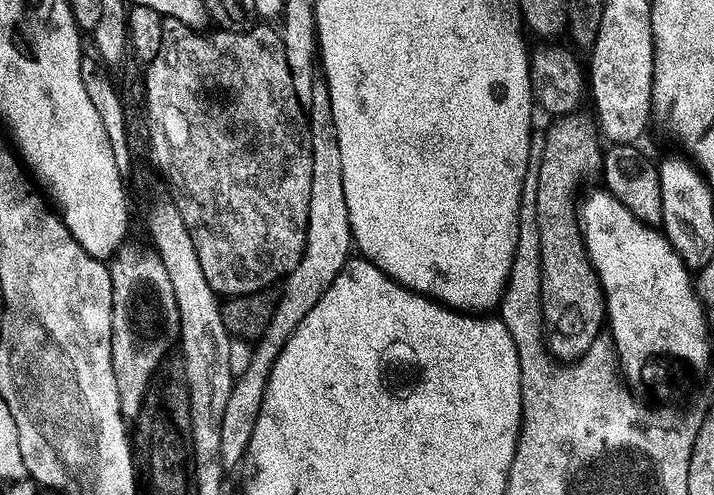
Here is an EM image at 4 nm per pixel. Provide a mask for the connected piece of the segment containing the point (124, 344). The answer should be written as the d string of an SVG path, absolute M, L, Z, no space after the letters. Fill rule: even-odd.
M125 242L120 245L115 255L110 260L110 271L112 274L112 369L114 370L114 378L118 386L118 398L120 399L120 413L125 418L134 418L140 413L140 408L144 405L144 394L149 384L152 383L154 377L161 371L160 363L164 360L164 355L177 343L180 334L180 318L179 308L175 302L174 288L172 282L166 272L166 267L162 264L162 258L152 246L143 248L140 244L131 244Z

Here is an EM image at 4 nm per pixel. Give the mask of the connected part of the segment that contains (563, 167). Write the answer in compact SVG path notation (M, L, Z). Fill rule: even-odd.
M572 112L551 121L544 136L544 157L538 165L542 179L534 219L540 231L540 309L548 331L548 351L560 362L575 362L586 355L606 324L604 291L584 249L576 198L583 180L601 175L604 161L602 133L597 121L586 112Z

